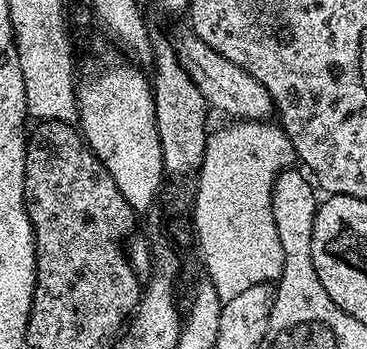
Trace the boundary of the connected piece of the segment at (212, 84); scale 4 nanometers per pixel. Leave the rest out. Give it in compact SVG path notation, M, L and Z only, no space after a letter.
M191 31L185 33L185 37L178 41L180 62L186 75L190 75L190 79L194 79L194 85L198 87L198 91L202 91L209 106L215 112L217 109L218 112L225 113L228 116L225 118L228 119L268 121L273 116L274 106L266 87L262 87L262 83L258 83L258 79L254 79L246 71L242 71L242 67L230 63L230 59L226 59L226 55L218 55L218 51L214 51L214 47L202 43L202 39L198 39L195 33Z

